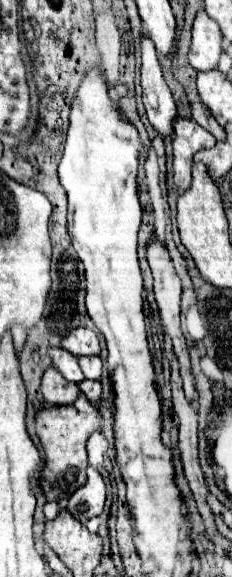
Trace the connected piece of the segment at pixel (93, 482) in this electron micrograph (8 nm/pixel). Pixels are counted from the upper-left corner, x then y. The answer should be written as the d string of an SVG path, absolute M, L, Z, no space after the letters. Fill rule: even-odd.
M88 466L88 480L82 488L78 488L70 500L68 500L68 512L86 524L90 518L100 516L104 508L104 498L106 498L106 486L100 476L100 472L92 466Z

